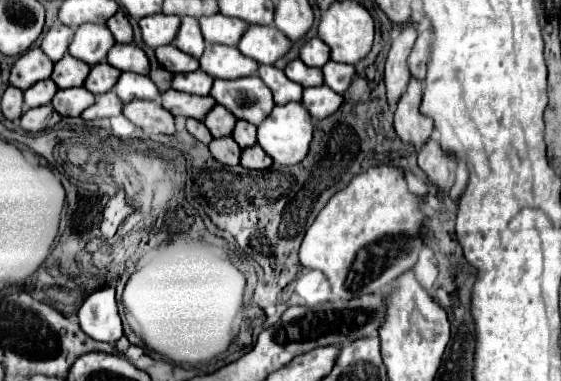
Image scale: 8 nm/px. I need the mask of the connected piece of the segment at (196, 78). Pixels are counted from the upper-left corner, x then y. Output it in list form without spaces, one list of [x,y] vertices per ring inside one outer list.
[[[201,69],[193,71],[193,73],[177,73],[171,79],[173,89],[183,91],[183,93],[191,93],[191,95],[209,95],[211,83],[213,83],[213,77]]]

